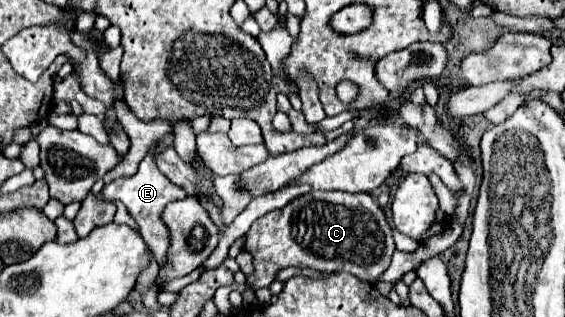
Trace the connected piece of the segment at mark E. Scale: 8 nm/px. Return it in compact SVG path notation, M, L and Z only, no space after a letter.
M169 134L165 136L163 140L160 140L151 151L147 153L145 158L141 160L139 164L139 170L133 174L133 176L121 176L117 180L113 180L111 184L107 184L103 190L101 190L101 198L103 200L121 200L129 214L133 216L133 220L137 222L139 226L139 232L141 236L147 240L147 244L151 244L153 248L153 254L155 254L155 260L159 266L165 266L167 264L167 252L169 252L169 246L171 246L171 236L169 236L169 228L165 226L165 222L161 220L161 214L165 210L165 206L173 200L179 200L179 198L185 198L187 192L185 188L173 184L171 180L167 180L167 176L163 176L157 168L155 168L155 154L161 148L172 146L174 142L175 134Z

